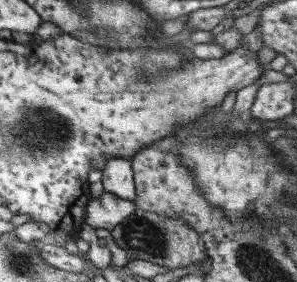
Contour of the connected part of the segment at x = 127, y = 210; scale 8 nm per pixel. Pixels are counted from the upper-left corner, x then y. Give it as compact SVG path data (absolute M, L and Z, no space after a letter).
M102 191L100 197L90 199L86 205L86 215L84 217L84 227L87 232L93 231L97 227L110 231L115 225L122 222L124 218L128 218L130 213L134 211L132 202L120 199L112 193Z

